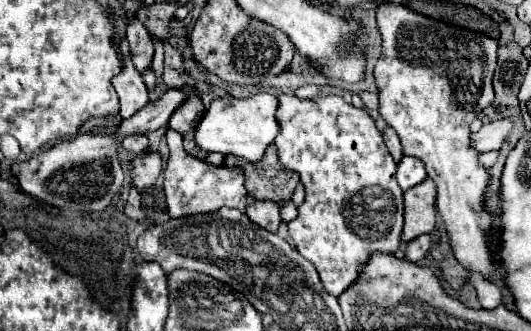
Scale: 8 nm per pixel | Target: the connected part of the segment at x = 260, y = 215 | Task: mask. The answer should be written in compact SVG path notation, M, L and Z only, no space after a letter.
M254 200L252 204L248 204L246 214L268 232L276 232L280 226L280 206L272 200Z

